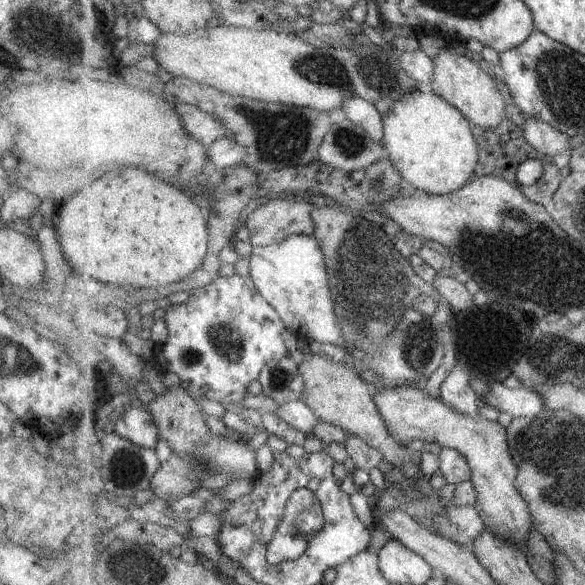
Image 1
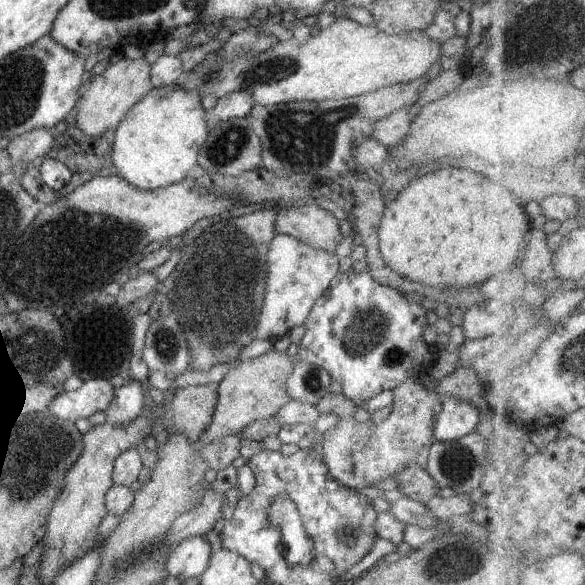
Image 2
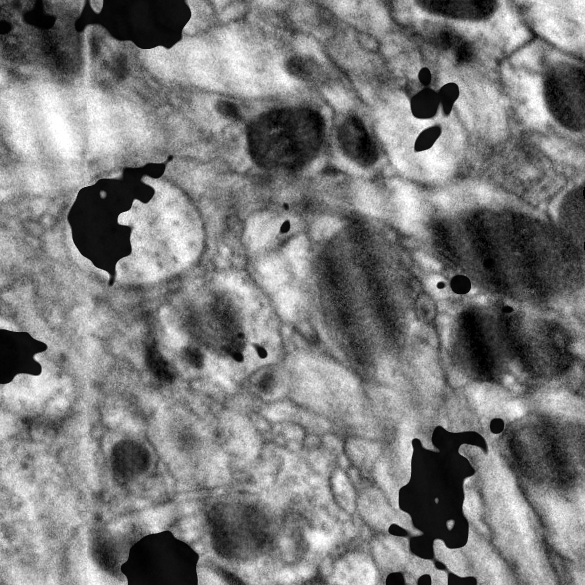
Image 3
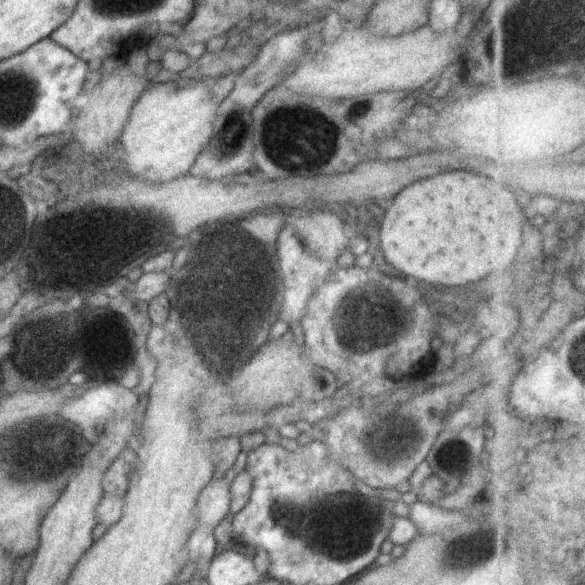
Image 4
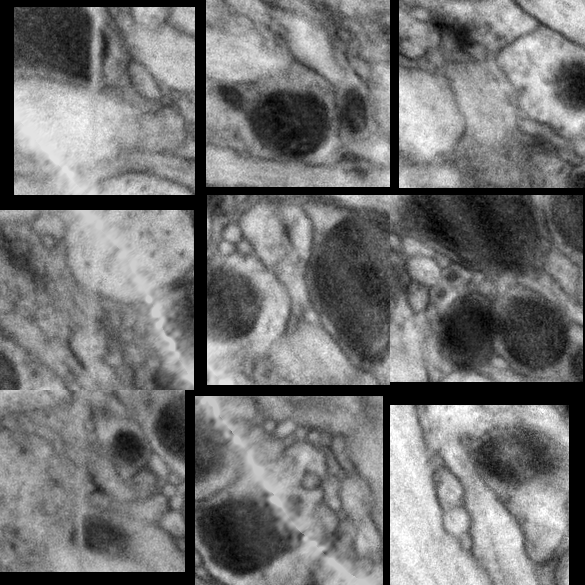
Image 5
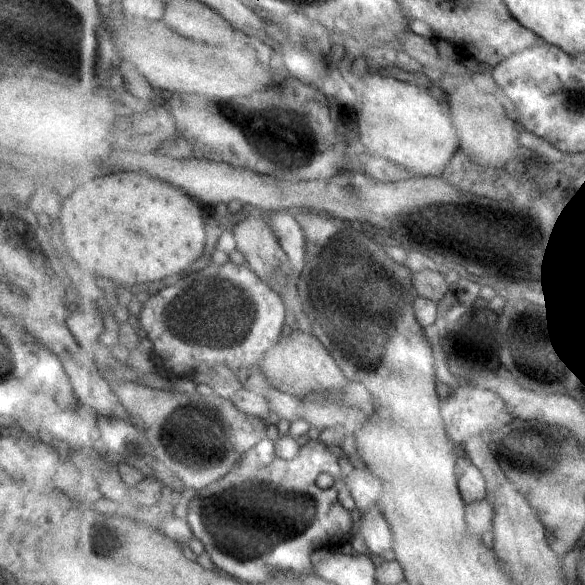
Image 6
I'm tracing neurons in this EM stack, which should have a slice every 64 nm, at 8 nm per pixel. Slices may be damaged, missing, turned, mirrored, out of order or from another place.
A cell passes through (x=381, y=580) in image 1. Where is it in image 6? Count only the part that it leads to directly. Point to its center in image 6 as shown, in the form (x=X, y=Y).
(x=356, y=575)

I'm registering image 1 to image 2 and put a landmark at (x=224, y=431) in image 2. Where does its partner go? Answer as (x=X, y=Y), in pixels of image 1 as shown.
(x=360, y=431)

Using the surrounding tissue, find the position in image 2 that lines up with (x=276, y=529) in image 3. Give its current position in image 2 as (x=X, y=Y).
(x=308, y=529)

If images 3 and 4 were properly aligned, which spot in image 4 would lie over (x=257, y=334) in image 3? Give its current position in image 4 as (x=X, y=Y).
(x=327, y=334)

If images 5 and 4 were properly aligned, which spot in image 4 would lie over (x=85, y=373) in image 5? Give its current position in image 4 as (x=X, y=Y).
(x=503, y=352)

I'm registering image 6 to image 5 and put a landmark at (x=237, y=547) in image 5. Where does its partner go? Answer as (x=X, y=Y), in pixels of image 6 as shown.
(x=239, y=535)

